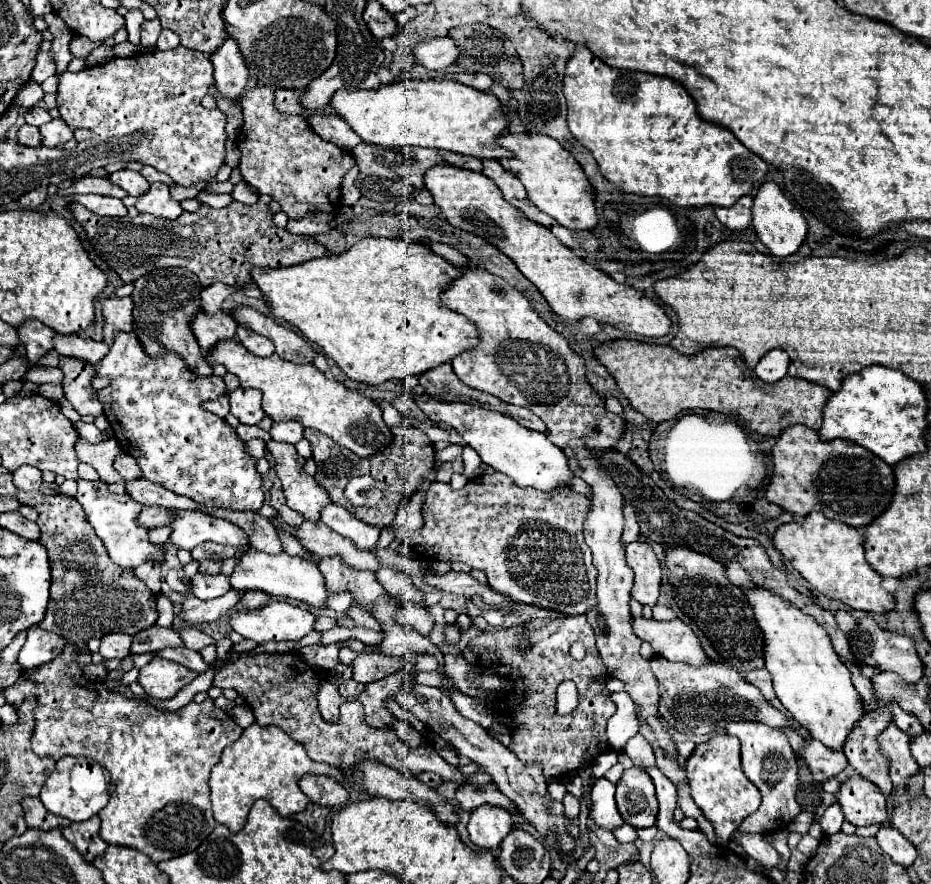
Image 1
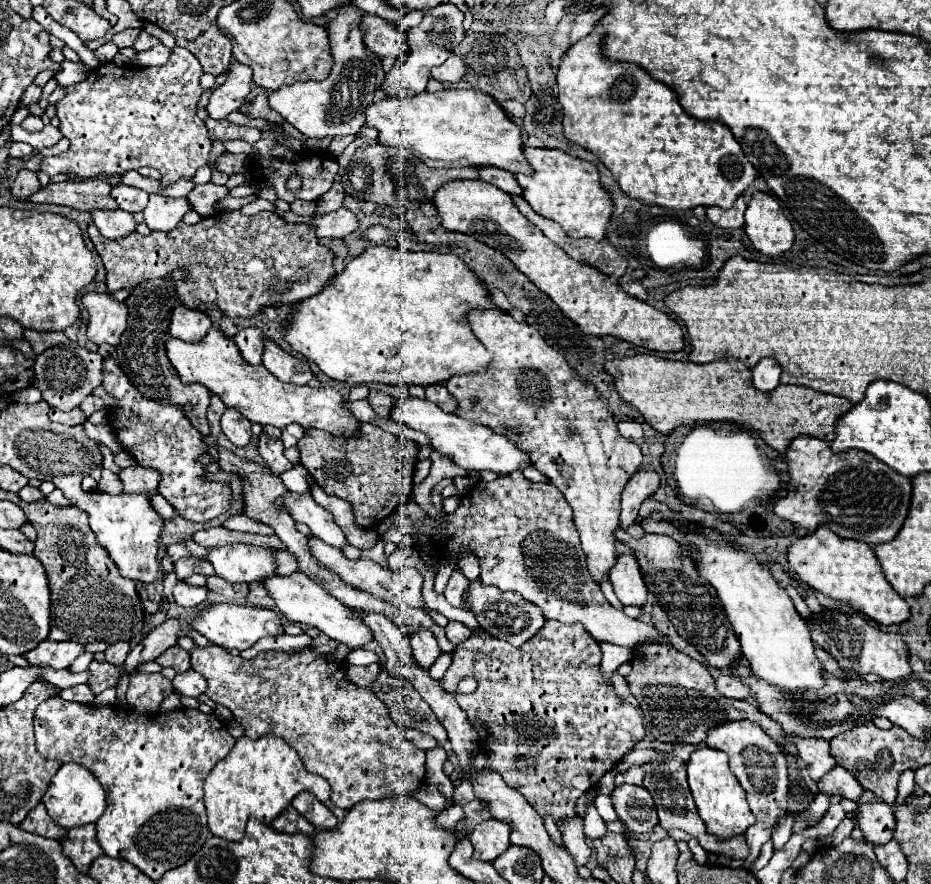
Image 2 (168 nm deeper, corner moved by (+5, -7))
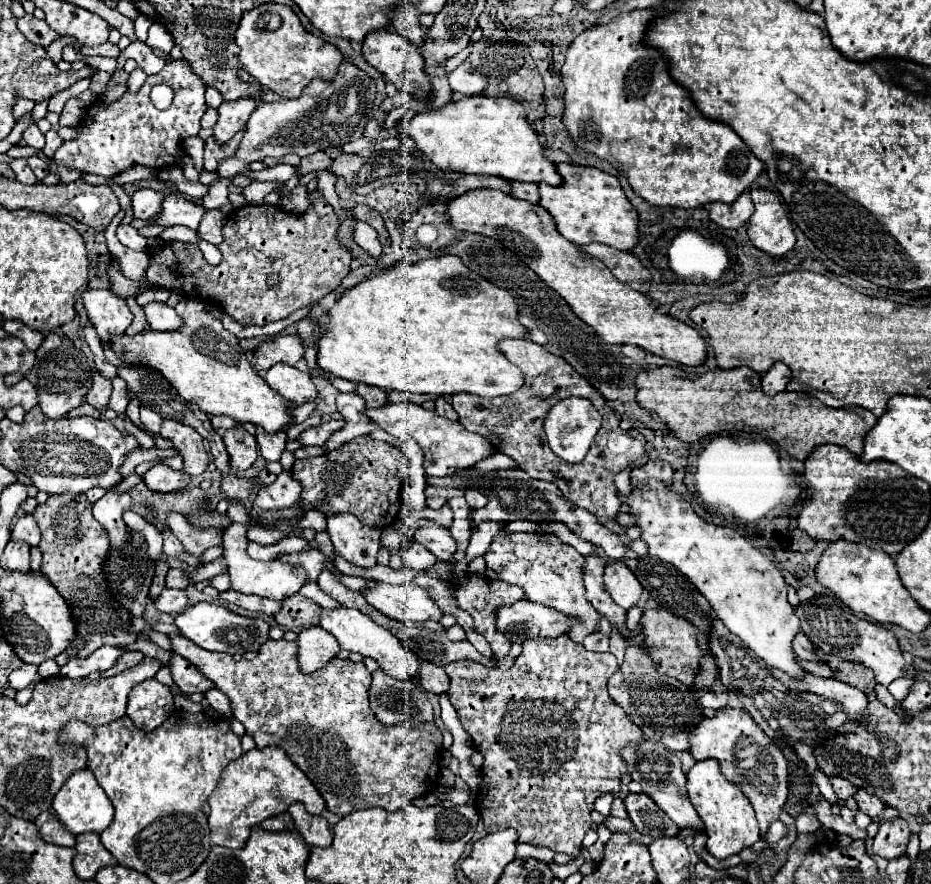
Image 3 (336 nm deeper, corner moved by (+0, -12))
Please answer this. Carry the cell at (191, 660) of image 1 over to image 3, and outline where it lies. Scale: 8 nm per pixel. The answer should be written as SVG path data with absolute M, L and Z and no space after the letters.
M211 689L211 693L205 693L205 699L209 701L209 705L211 705L215 711L223 713L229 721L233 719L233 713L231 713L231 701L229 701L229 697L227 697L225 693L221 693L219 689Z

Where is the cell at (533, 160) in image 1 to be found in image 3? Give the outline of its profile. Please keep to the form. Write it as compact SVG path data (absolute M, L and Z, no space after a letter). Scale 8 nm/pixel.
M559 163L557 171L565 179L561 187L539 185L541 201L539 205L547 209L555 223L557 231L575 245L603 243L619 251L631 251L639 243L639 215L637 209L625 197L619 179L595 167L567 165Z

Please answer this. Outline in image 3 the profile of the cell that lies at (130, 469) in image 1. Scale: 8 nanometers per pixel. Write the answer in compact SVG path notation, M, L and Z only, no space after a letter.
M155 465L143 475L143 481L151 491L169 493L169 491L181 491L191 483L191 475L185 471L175 471L167 465Z

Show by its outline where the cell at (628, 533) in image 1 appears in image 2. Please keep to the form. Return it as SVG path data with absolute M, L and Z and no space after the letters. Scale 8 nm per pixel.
M646 470L636 472L628 480L626 488L622 490L622 510L620 510L620 526L622 528L632 526L636 522L642 502L654 494L654 490L658 488L658 482L660 482L658 474L646 472Z

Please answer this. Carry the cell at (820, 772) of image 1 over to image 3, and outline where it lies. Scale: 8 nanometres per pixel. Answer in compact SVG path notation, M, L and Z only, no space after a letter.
M859 789L853 797L855 797L855 801L859 803L859 809L861 809L863 813L867 813L873 821L879 819L879 815L881 815L881 813L885 811L885 807L887 807L879 797L875 797L875 795L871 795L871 793L863 791L863 789Z

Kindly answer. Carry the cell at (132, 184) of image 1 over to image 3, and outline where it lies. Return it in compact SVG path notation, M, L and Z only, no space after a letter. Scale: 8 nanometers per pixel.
M139 189L131 201L133 201L133 217L141 221L155 221L155 213L159 213L159 205L163 203L163 193L153 189Z

